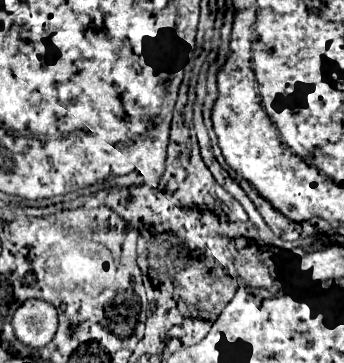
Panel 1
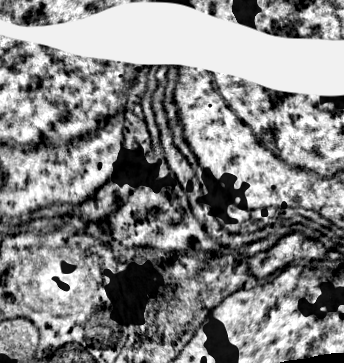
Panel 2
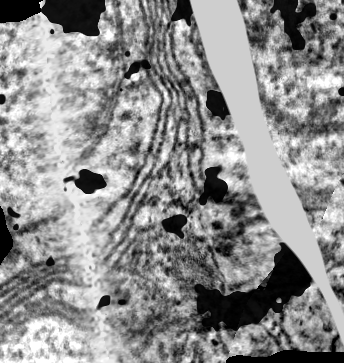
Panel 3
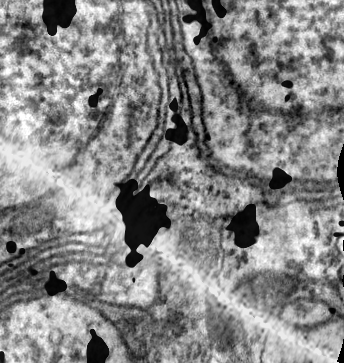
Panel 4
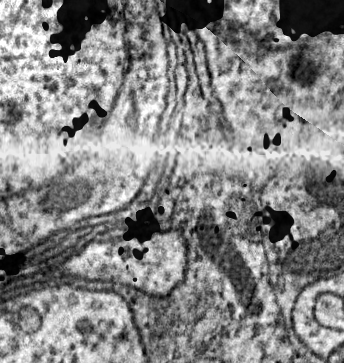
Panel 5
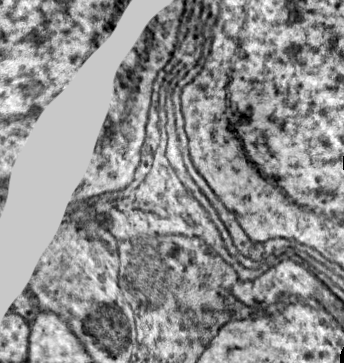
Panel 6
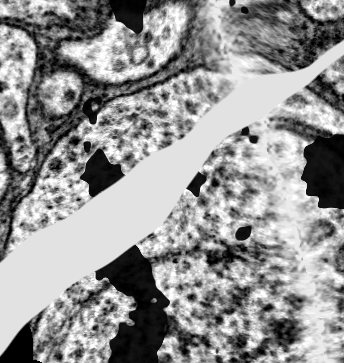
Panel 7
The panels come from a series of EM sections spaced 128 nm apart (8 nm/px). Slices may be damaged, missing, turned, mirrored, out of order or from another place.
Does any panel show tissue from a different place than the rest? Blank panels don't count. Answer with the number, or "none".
7

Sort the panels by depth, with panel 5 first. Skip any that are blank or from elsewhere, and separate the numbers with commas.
5, 4, 3, 6, 1, 2

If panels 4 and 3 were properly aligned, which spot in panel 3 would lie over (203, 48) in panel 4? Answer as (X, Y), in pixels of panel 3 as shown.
(200, 61)

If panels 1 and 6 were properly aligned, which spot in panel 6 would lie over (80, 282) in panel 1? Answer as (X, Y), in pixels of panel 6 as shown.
(63, 303)

